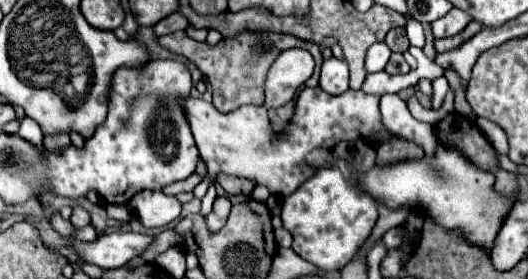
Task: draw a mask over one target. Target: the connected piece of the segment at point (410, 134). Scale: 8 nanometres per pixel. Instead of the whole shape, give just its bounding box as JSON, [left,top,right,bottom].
[380,95,438,157]

